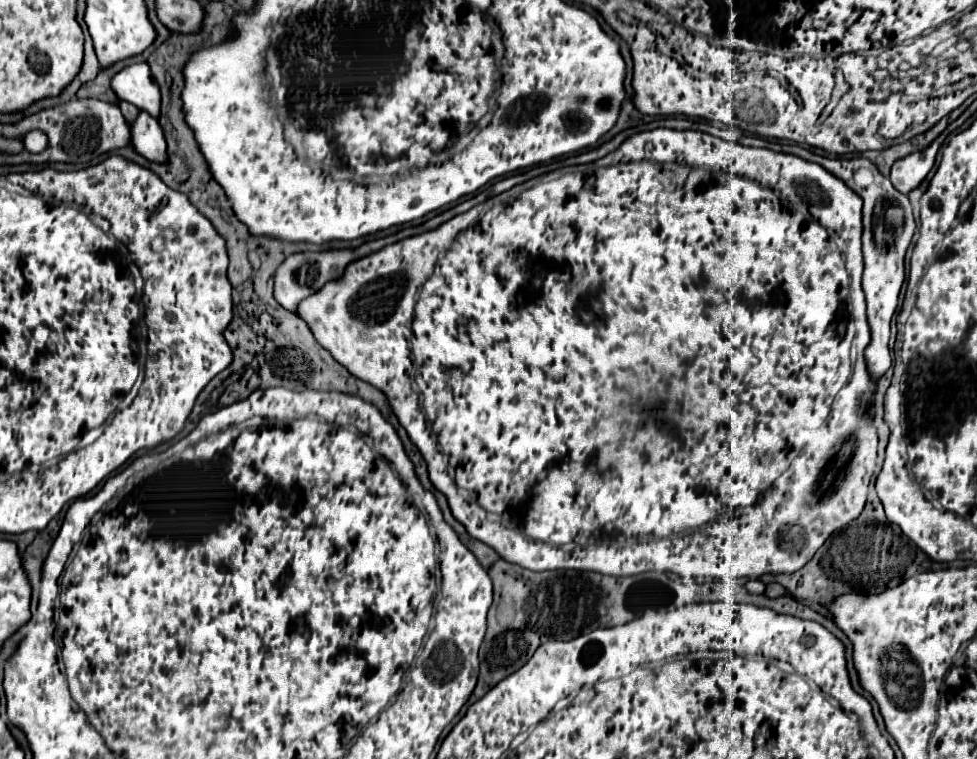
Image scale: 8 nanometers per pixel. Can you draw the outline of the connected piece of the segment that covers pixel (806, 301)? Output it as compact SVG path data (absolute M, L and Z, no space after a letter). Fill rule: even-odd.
M661 127L661 129L653 129L653 131L643 131L643 133L635 133L635 135L633 135L633 137L629 137L629 139L627 139L627 141L625 141L625 143L623 143L623 145L621 145L621 147L619 147L619 149L617 149L617 151L613 151L613 153L609 153L609 155L605 155L605 157L603 157L603 159L599 159L599 161L597 161L597 163L595 163L595 162L596 162L596 161L594 161L594 162L592 162L592 163L588 163L588 164L584 164L584 165L581 165L581 166L579 166L579 165L577 165L577 166L567 166L567 167L562 167L562 168L559 168L559 169L557 169L557 170L555 170L555 171L552 171L552 172L550 172L550 173L547 173L547 174L544 174L544 175L540 175L540 176L537 176L537 177L538 177L538 180L535 180L535 179L536 179L536 178L537 178L537 177L535 177L535 178L534 178L534 185L533 185L533 187L529 187L529 189L525 189L525 191L523 191L523 193L521 193L521 195L517 195L517 199L515 199L515 193L513 193L513 191L509 191L509 193L501 193L501 195L497 195L497 197L491 197L491 199L487 199L487 201L485 201L485 203L481 203L481 205L477 205L477 207L473 207L473 209L471 209L471 211L467 211L467 213L463 213L463 215L457 215L457 217L453 217L453 219L451 219L451 221L447 221L447 223L443 223L443 225L441 225L441 227L437 227L437 229L433 229L433 231L427 231L427 233L421 233L421 235L415 235L415 237L409 237L409 239L403 239L403 241L399 241L399 243L393 243L393 245L387 245L387 247L383 247L383 249L381 249L381 251L377 251L377 253L373 253L373 255L367 255L367 257L363 257L363 259L361 259L361 261L355 261L355 263L351 263L351 265L349 265L349 267L347 267L347 271L345 271L345 275L343 275L343 277L341 277L341 279L339 279L339 281L331 281L331 283L327 283L327 285L325 285L325 287L323 287L323 289L321 289L321 291L319 291L319 293L315 293L315 295L311 295L311 297L309 297L309 299L305 299L305 301L301 301L301 303L299 303L299 311L297 311L297 313L299 313L299 317L301 317L301 319L305 319L305 321L307 321L307 325L309 325L309 329L311 329L311 331L313 331L313 335L315 335L315 339L317 339L317 341L319 341L319 343L321 343L321 345L323 345L323 347L325 347L325 349L327 349L327 351L331 351L331 355L333 355L333 357L335 357L335 359L337 359L337 361L339 361L339 363L341 363L341 365L343 365L343 367L347 367L347 369L349 369L349 371L351 371L351 373L353 373L353 375L355 375L355 377L361 377L361 379L363 379L363 381L369 381L369 383L371 383L371 385L375 385L375 387L377 387L377 389L381 389L381 391L383 391L383 393L385 393L385 395L387 395L387 399L389 399L389 403L391 403L391 407L393 407L393 413L395 413L395 415L397 415L397 419L399 419L399 423L401 423L401 425L403 425L403 427L405 427L405 429L407 429L407 433L409 433L409 437L411 437L411 441L413 441L413 443L415 443L415 445L417 445L417 449L419 449L419 451L421 451L421 455L423 455L423 459L425 459L425 461L427 461L427 465L429 465L429 479L431 479L431 483L433 483L433 485L435 485L435 487L437 487L437 489L439 489L439 491L441 491L441 493L443 493L443 495L445 495L445 497L447 497L447 501L449 501L449 507L451 507L451 513L453 513L453 517L455 517L455 519L457 519L457 521L459 521L459 523L461 523L461 525L465 525L465 529L467 529L467 533L469 533L469 535L471 535L471 537L473 537L473 539L477 539L477 541L483 541L483 543L487 543L487 545L489 545L489 547L493 547L493 549L495 549L495 551L497 551L497 553L499 553L499 555L501 555L501 557L503 557L503 559L505 559L505 561L509 561L509 563L515 563L515 565L519 565L519 567L523 567L523 569L531 569L531 571L547 571L547 569L579 569L579 571L597 571L597 573L603 573L603 575L617 575L617 577L625 577L625 575L637 575L637 573L643 573L643 571L673 571L673 573L675 573L675 575L679 575L679 577L695 577L695 579L697 579L697 577L717 577L717 579L721 579L721 580L719 580L719 581L716 581L716 582L714 582L714 583L713 583L713 584L712 584L712 586L711 586L711 587L710 587L710 586L706 586L706 588L697 588L697 589L698 589L698 591L697 591L697 590L696 590L696 593L695 593L695 597L693 597L693 601L691 601L691 603L688 603L688 604L687 604L687 603L685 603L685 604L686 604L686 605L690 605L690 604L691 604L691 605L693 605L693 603L699 603L699 602L717 602L717 601L723 601L723 603L745 603L745 604L752 604L752 603L747 603L747 601L745 601L745 597L747 597L747 595L749 595L749 593L748 593L748 592L747 592L747 590L746 590L746 588L745 588L745 583L746 583L746 581L748 581L748 580L749 580L749 579L759 579L759 577L761 577L761 575L765 575L765 573L793 573L793 571L797 571L797 569L801 569L801 567L803 567L803 565L805 565L805 563L807 563L807 561L809 561L809 559L811 559L811 557L813 557L813 555L815 555L815 551L817 551L817 549L819 549L819 547L821 547L821 545L823 545L823 543L825 543L825 541L827 541L827 537L829 537L829 535L831 535L831 533L833 533L833 531L835 531L835 529L839 529L839 527L843 527L843 525L847 525L847 523L849 523L849 521L853 521L853 519L855 519L855 517L859 517L859 513L861 513L861 511L863 511L863 505L865 505L865 499L867 499L867 489L869 489L869 481L871 481L871 475L873 475L873 471L875 471L875 457L877 457L877 433L875 433L875 427L873 427L873 419L871 419L871 415L867 415L867 413L863 413L863 411L861 411L861 405L859 405L859 403L855 403L855 401L857 401L857 395L859 395L859 393L863 393L863 391L871 391L871 387L873 387L873 385L871 385L871 379L869 379L869 375L867 375L867 371L865 371L865 363L863 363L863 354L864 354L864 350L865 350L865 347L867 347L867 343L869 343L869 325L868 325L868 321L867 321L867 315L866 315L866 301L865 301L865 295L864 295L864 292L863 292L863 289L862 289L862 283L861 283L861 280L862 280L862 273L863 273L863 254L862 254L862 240L861 240L861 237L862 237L862 232L863 232L863 225L862 225L862 207L863 207L863 201L862 201L862 199L861 199L861 197L859 197L859 195L857 195L857 193L855 193L855 191L849 191L849 187L847 187L847 185L845 185L845 183L843 183L843 181L841 181L841 179L837 179L837 177L835 177L835 175L833 175L833 173L829 173L829 171L825 171L825 169L821 169L821 167L819 167L819 165L815 165L815 163L811 163L811 161L805 161L805 159L801 159L801 157L797 157L797 155L787 155L787 153L775 153L775 151L771 151L771 149L755 149L755 147L745 147L745 145L739 145L739 143L729 143L729 141L725 141L725 139L719 139L719 137L713 137L713 135L707 135L707 133L699 133L699 131L675 131L675 129L663 129L663 127ZM411 321L413 321L413 341L411 341L411 351L410 351L410 342L409 342L409 338L410 338L410 336L411 336L411 334L412 334L412 330L410 330L410 328L409 328L409 323L411 323ZM685 349L693 349L693 355L691 355L691 357L689 357L689 355L685 355ZM691 363L695 363L695 379L693 379L693 375L691 375L691 379L689 379L689 377L687 377L687 371L689 371L689 367L691 367ZM413 365L415 365L415 383L417 383L417 387L419 387L419 391L421 391L421 397L423 397L423 407L419 407L419 403L417 403L417 395L413 395L413 377L411 377L411 367L413 367ZM681 403L685 403L685 411L683 411L683 415L681 415L681 417L683 417L683 423L681 423L681 421L679 421L679 425L675 425L675 433L677 433L677 437L673 437L673 427L671 427L671 411L673 411L673 407L681 407ZM843 445L849 445L849 447L851 447L851 451L849 451L849 453L847 453L847 455L845 455L845 461L843 461L843 475L839 475L839 477L837 477L837 483L835 483L835 485L833 485L833 487L831 487L831 491L829 491L829 493L825 493L825 485L823 485L823 481L825 481L825 471L827 471L827 467L829 467L829 465L831 465L831 463L833 463L833 461L835 461L835 457L837 457L837 455L839 455L839 453L841 453L841 449L843 449Z

